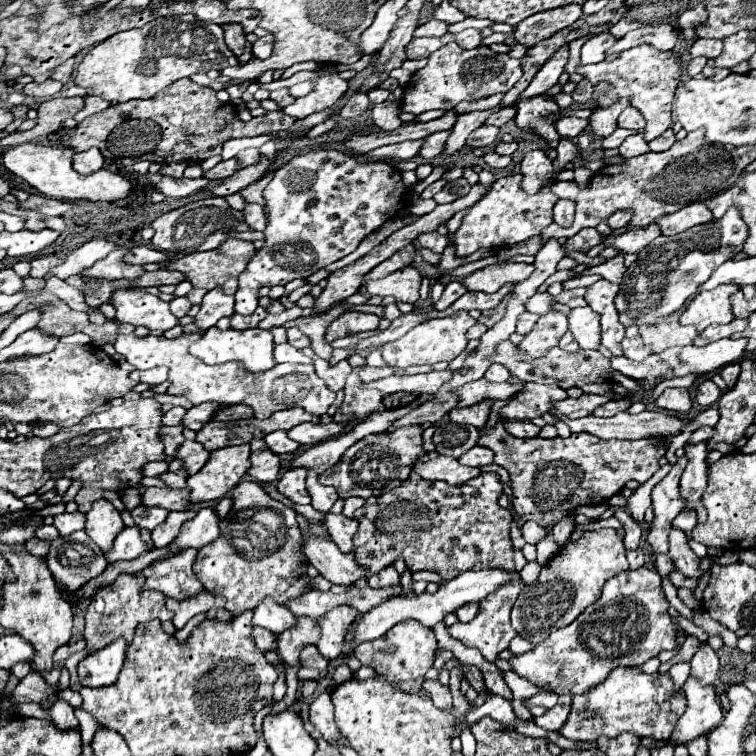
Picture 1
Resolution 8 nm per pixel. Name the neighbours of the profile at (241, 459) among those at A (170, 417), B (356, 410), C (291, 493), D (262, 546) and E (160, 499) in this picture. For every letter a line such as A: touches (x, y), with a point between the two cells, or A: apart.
A: apart
B: apart
C: apart
D: touches (237, 484)
E: touches (188, 496)

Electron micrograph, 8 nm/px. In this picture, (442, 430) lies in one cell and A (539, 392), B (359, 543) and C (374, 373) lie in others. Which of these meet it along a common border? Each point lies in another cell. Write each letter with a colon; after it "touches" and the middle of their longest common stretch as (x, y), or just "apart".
A: apart
B: apart
C: apart

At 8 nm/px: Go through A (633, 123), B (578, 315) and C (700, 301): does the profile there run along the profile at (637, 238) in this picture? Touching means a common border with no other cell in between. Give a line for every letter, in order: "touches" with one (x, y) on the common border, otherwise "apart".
A: apart
B: apart
C: apart

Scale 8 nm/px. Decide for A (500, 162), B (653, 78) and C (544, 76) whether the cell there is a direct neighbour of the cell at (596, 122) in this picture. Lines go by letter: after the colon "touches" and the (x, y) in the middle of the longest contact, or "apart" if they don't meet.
A: apart
B: touches (614, 102)
C: apart

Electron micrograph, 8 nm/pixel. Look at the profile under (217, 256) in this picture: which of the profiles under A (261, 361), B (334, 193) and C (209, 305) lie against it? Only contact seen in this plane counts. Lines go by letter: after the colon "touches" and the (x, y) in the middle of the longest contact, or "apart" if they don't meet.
A: apart
B: touches (242, 271)
C: touches (222, 290)

